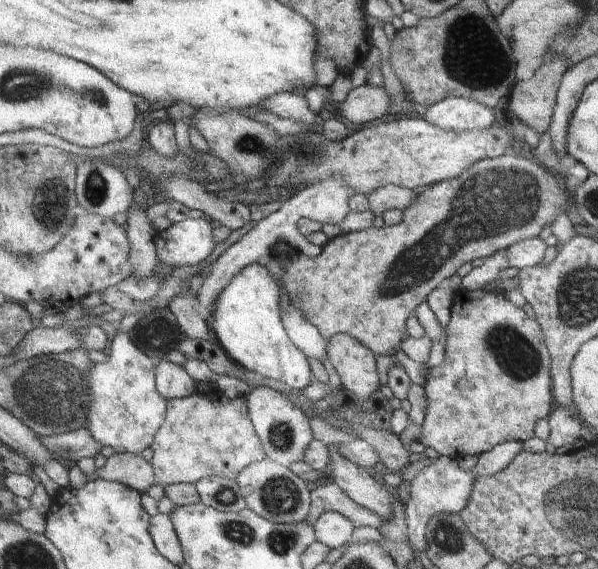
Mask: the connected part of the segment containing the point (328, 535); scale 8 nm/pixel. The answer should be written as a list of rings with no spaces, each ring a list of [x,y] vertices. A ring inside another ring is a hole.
[[[327,511],[322,514],[314,524],[316,540],[323,543],[330,549],[335,550],[350,544],[353,538],[355,526],[349,518],[335,511]]]

